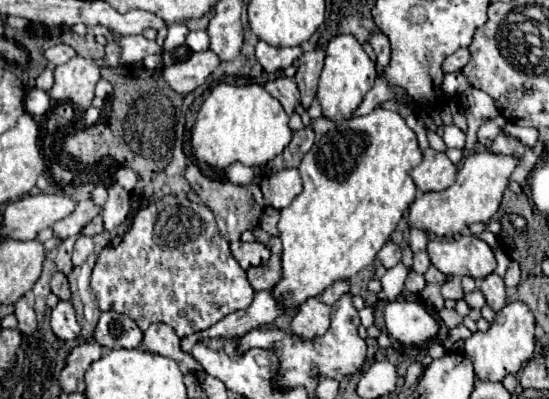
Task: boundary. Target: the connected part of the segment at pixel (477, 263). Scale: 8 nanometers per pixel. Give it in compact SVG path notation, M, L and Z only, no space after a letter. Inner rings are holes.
M458 236L454 240L430 240L430 262L446 276L488 276L496 268L492 248L478 236Z

